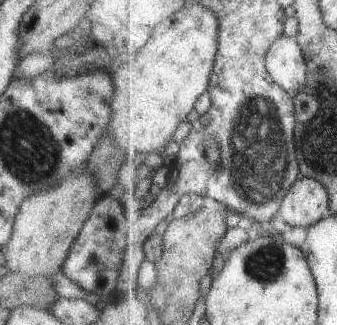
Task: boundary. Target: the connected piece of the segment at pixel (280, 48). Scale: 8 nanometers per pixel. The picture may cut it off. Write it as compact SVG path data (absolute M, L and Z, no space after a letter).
M281 36L268 52L270 75L287 92L297 94L308 81L308 64L297 37Z

